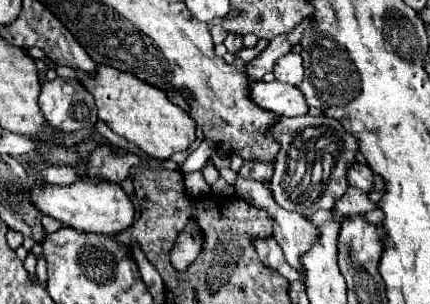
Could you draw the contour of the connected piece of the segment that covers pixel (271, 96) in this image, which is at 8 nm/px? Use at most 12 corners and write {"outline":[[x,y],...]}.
{"outline":[[253,81],[251,99],[279,117],[305,115],[301,91],[279,81]]}

